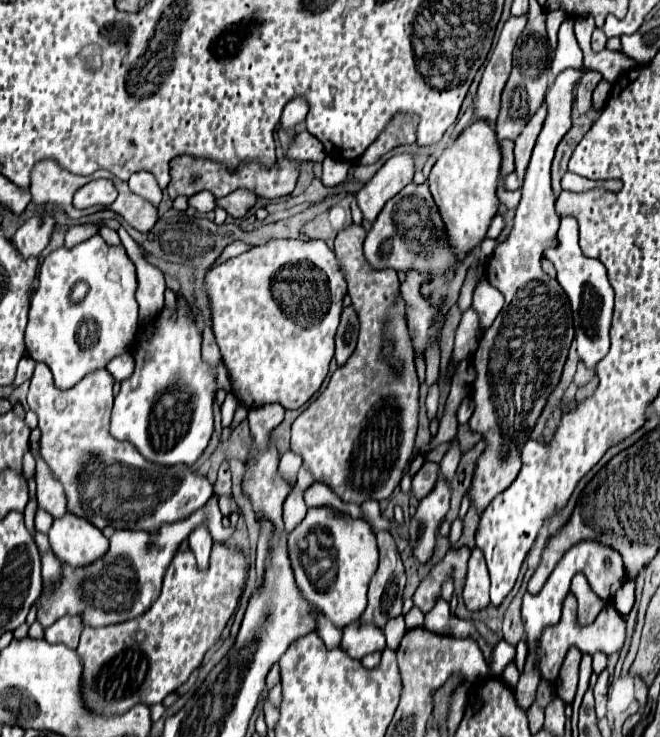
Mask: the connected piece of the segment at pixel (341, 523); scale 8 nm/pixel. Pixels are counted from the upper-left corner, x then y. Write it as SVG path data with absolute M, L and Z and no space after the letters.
M327 507L309 509L303 523L289 533L289 557L303 597L335 627L343 629L363 615L367 607L367 585L377 569L375 533L365 521L351 519Z

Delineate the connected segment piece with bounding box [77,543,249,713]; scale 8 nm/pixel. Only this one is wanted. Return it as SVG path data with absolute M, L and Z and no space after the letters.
M215 543L207 571L199 571L191 551L177 551L163 575L161 595L143 615L117 625L97 629L85 627L77 653L83 661L83 699L87 701L89 709L95 709L97 713L125 713L139 703L161 703L169 693L181 687L201 665L205 651L217 643L221 631L235 613L241 591L247 583L247 571L247 559L235 545Z

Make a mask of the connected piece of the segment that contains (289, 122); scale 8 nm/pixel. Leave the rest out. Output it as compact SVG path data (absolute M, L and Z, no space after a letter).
M303 95L293 97L293 99L285 105L285 109L283 109L283 115L281 115L281 127L283 127L283 129L291 129L291 127L303 123L305 117L307 117L307 111L309 111L307 99L305 99Z

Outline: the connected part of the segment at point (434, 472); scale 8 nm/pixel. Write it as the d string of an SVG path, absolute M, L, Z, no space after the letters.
M431 461L423 463L423 467L413 477L413 495L417 499L427 497L427 493L431 493L431 489L435 487L437 479L439 479L439 465L431 463Z

